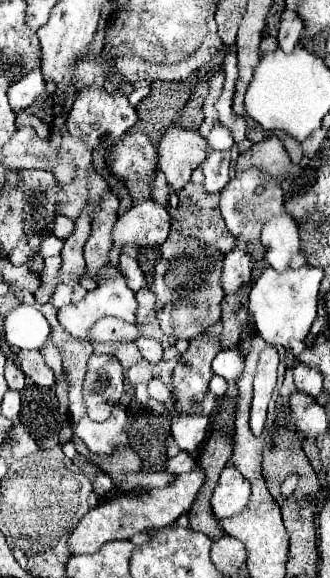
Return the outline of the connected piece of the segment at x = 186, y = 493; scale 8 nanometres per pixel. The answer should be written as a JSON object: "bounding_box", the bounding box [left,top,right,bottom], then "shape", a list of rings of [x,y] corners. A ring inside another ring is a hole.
{"bounding_box":[70,465,204,555],"shape":[[[194,465],[192,471],[178,475],[170,485],[162,489],[152,489],[152,491],[132,491],[126,495],[118,495],[114,499],[106,499],[98,503],[94,509],[90,509],[80,523],[72,529],[70,533],[70,551],[74,555],[90,555],[96,553],[104,543],[116,541],[116,539],[130,539],[134,533],[142,531],[152,531],[160,529],[166,525],[172,525],[180,515],[188,513],[192,507],[200,487],[204,485],[204,471],[200,465]]]}

